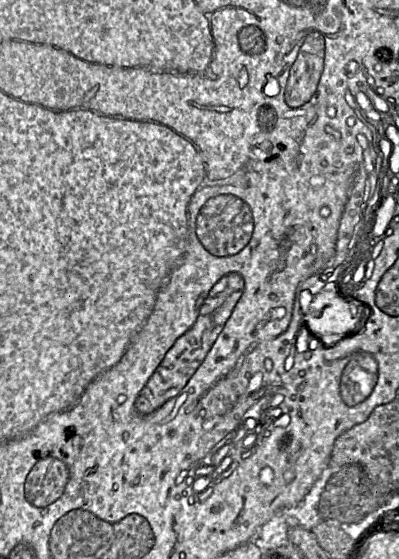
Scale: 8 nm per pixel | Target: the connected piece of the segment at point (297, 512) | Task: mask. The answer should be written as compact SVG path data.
M317 480L301 502L284 508L279 513L285 517L289 527L300 526L311 531L324 520L318 512L320 495L320 480Z

